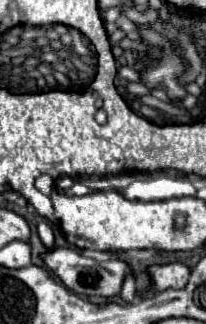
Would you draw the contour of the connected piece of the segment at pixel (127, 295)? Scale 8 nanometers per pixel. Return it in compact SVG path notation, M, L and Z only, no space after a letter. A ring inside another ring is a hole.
M128 273L128 275L124 277L120 295L122 295L122 299L124 299L126 303L132 303L132 301L134 301L134 295L136 295L136 283L134 283L134 275L132 275L132 273Z

